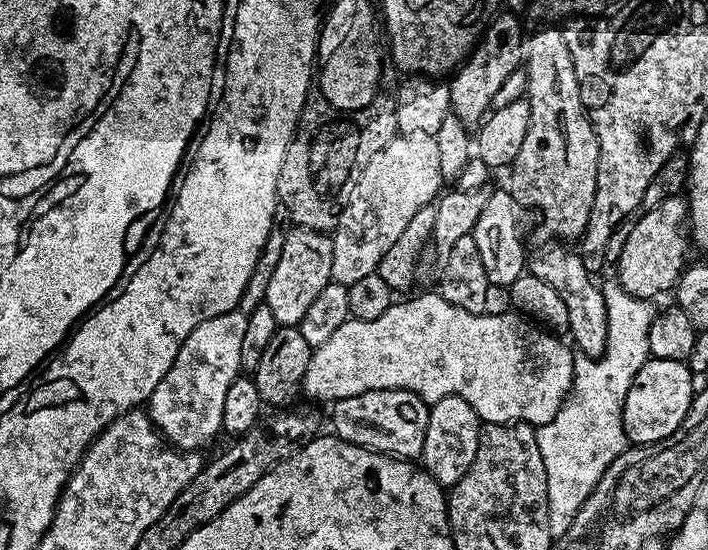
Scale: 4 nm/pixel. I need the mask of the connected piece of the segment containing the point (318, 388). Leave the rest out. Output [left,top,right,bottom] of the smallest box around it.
[302,291,573,426]

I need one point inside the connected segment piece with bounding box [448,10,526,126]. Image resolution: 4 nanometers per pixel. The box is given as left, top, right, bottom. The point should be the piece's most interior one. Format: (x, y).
(500, 50)

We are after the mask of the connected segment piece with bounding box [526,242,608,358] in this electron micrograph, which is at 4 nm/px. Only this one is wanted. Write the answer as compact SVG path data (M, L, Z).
M552 242L549 248L527 257L526 268L531 275L539 276L554 288L562 298L569 314L567 335L572 335L571 343L585 356L600 356L608 345L608 319L606 318L606 302L601 285L595 284L593 273L586 270L579 251L564 242Z

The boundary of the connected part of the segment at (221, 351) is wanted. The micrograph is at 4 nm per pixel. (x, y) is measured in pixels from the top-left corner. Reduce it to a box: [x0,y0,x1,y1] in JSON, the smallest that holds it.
[146,313,248,452]

